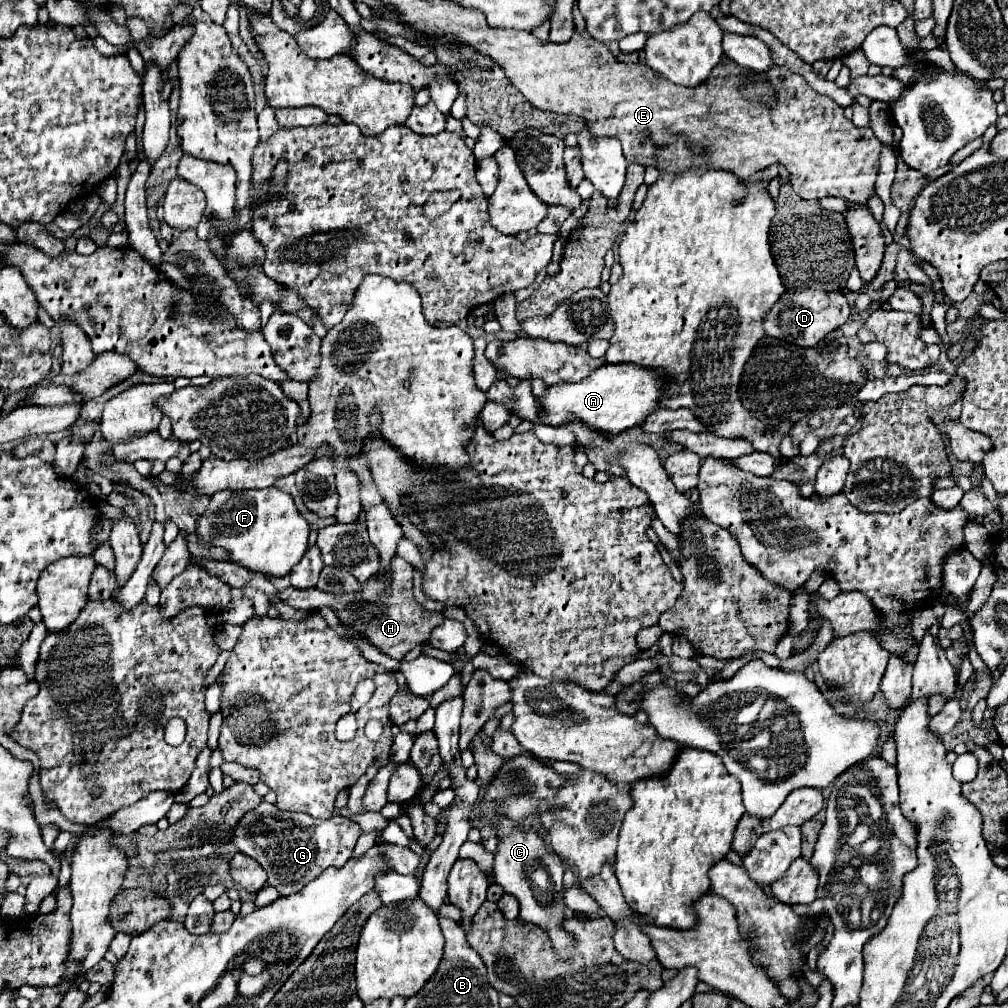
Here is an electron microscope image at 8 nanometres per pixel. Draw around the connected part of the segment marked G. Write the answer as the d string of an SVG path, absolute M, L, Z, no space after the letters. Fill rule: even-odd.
M263 801L239 819L231 841L243 855L259 861L269 875L269 885L287 897L299 893L327 867L343 867L349 861L359 835L359 825L343 815L311 819L303 813L279 811L275 805Z

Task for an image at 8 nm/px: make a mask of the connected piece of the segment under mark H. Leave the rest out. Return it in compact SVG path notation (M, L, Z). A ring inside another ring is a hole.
M397 557L393 561L393 569L385 577L373 577L363 585L363 591L345 595L345 599L335 599L333 595L327 595L325 591L311 589L311 591L295 591L295 587L287 587L279 593L279 599L295 609L301 611L313 611L317 607L331 607L335 615L345 623L359 631L363 631L385 655L403 659L415 645L427 643L431 631L445 619L441 613L423 609L413 599L413 565L405 559ZM385 577L391 581L389 591L385 591ZM347 597L351 603L347 603Z

